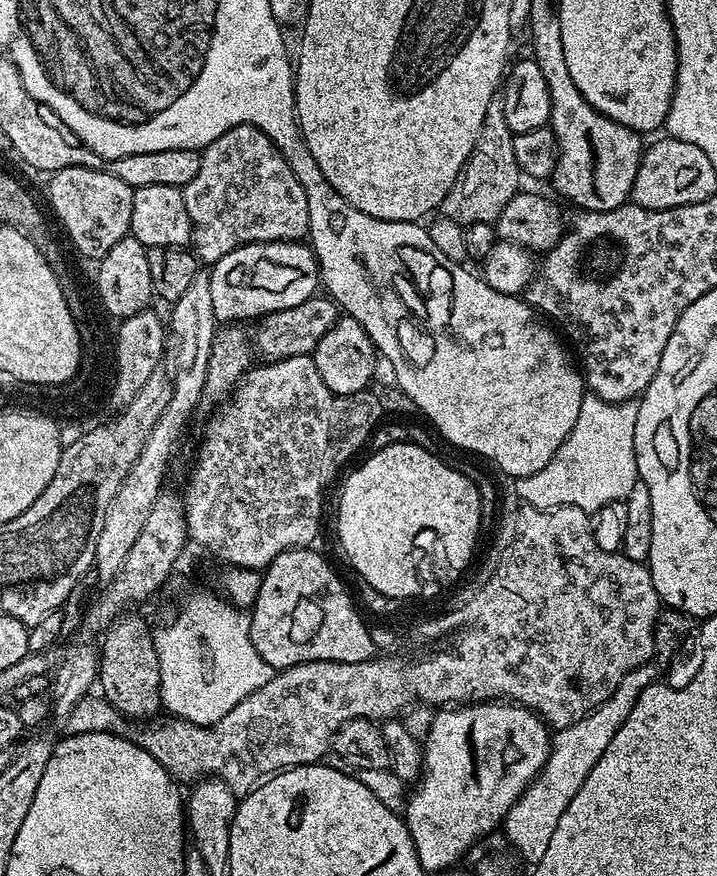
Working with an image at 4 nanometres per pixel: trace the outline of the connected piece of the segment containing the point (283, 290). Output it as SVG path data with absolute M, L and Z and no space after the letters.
M275 240L269 244L243 244L241 248L236 248L230 254L226 254L217 262L217 264L211 265L210 268L210 299L214 301L214 314L216 315L217 321L220 322L244 322L240 320L248 320L251 316L256 316L255 318L263 318L270 312L290 310L290 306L302 306L302 302L306 302L312 296L317 295L321 284L320 267L316 265L316 256L313 254L311 247L304 242Z

